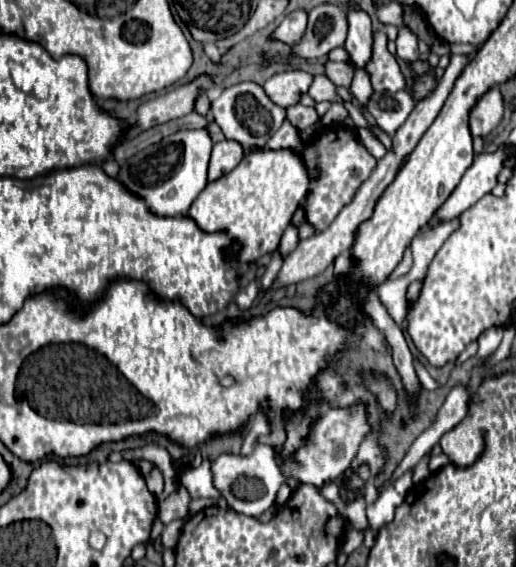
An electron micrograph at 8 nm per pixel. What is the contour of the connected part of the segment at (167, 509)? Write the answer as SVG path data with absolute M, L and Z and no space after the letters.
M179 486L167 500L163 500L159 504L157 512L159 512L159 518L163 520L163 524L169 524L173 520L187 516L189 514L189 502L191 502L191 498L189 498L187 490Z

